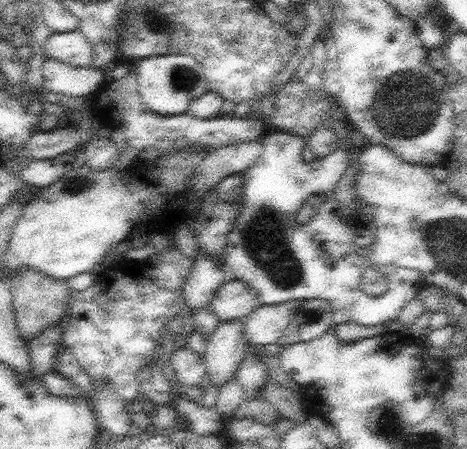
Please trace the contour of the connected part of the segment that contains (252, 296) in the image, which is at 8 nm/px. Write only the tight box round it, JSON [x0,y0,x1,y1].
[211,276,263,321]

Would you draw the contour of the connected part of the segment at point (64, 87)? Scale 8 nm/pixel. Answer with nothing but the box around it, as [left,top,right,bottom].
[42,58,107,96]

